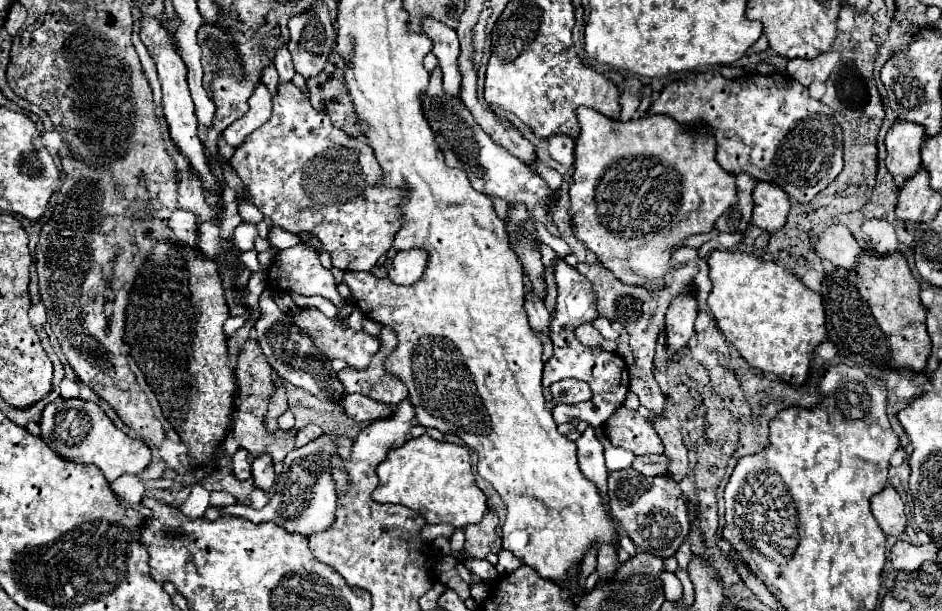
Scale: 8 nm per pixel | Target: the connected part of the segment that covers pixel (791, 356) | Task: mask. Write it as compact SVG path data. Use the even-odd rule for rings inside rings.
M714 250L708 258L712 292L708 296L708 308L714 314L718 330L740 352L740 356L766 374L774 374L780 380L800 386L804 384L810 368L810 354L820 342L826 340L826 318L822 298L818 292L806 288L792 272L776 262L766 262L756 254L740 250Z

